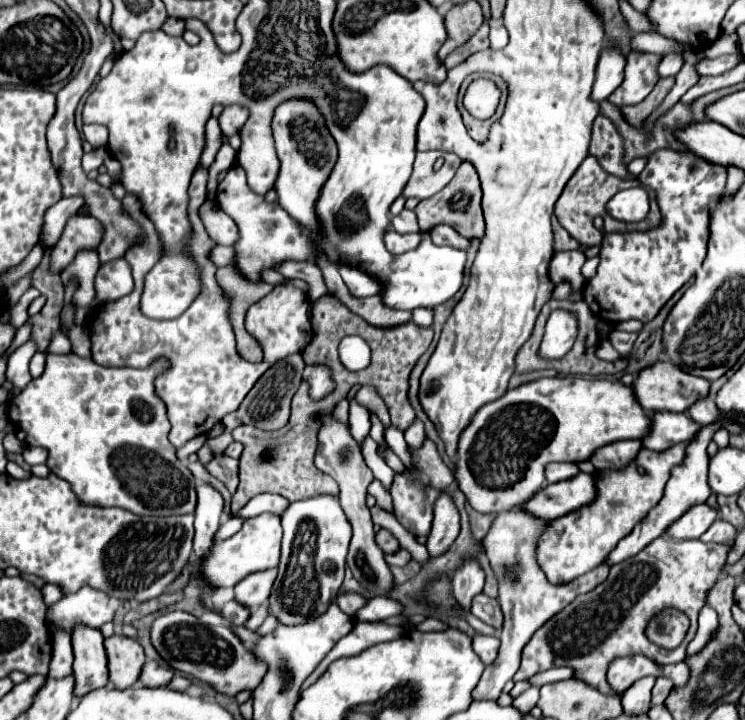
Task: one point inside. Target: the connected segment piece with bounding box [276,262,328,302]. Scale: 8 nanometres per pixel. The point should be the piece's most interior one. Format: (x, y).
(305, 271)

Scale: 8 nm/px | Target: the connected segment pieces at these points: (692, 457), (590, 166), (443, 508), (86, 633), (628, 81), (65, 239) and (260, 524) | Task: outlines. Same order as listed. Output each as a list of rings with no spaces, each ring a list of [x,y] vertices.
[[[700,428],[700,432],[696,434],[696,440],[690,440],[690,444],[686,446],[686,458],[682,460],[682,464],[678,464],[674,470],[672,470],[672,476],[670,476],[670,480],[668,480],[668,484],[666,484],[666,492],[664,492],[664,496],[662,496],[662,500],[648,512],[648,516],[626,536],[626,538],[622,538],[620,542],[618,542],[618,546],[606,556],[606,564],[608,566],[614,566],[614,564],[618,564],[618,562],[622,562],[622,560],[626,560],[626,558],[632,558],[632,556],[636,556],[640,550],[644,550],[652,540],[656,540],[656,538],[660,538],[664,532],[666,532],[666,528],[670,528],[682,514],[684,514],[684,510],[688,510],[688,508],[692,508],[692,506],[696,506],[696,504],[702,504],[702,502],[706,502],[708,500],[708,496],[712,494],[712,490],[710,490],[710,486],[708,486],[708,460],[710,460],[710,456],[708,456],[708,452],[706,452],[706,448],[708,448],[708,444],[712,442],[712,436],[714,436],[714,428]]]
[[[588,156],[586,160],[580,164],[580,168],[574,172],[574,176],[568,180],[564,192],[560,194],[558,202],[556,202],[556,218],[560,220],[560,224],[582,244],[582,246],[596,246],[602,242],[602,232],[594,228],[592,220],[596,216],[602,216],[606,218],[606,230],[618,230],[618,232],[630,232],[630,230],[648,230],[648,222],[620,222],[620,220],[614,220],[606,214],[606,204],[608,200],[620,192],[620,190],[626,190],[626,188],[634,188],[634,186],[640,186],[638,180],[620,180],[618,176],[612,176],[608,172],[604,172],[600,168],[600,164],[596,162],[596,158]]]
[[[442,492],[442,496],[436,500],[436,506],[434,506],[434,522],[428,534],[428,542],[426,542],[428,554],[438,556],[446,552],[448,546],[456,540],[458,532],[460,532],[458,508],[454,506],[450,494]]]
[[[76,624],[72,628],[72,648],[74,648],[74,696],[104,688],[108,684],[108,660],[102,644],[104,636],[98,628],[88,628]]]
[[[630,52],[626,58],[626,78],[608,100],[616,106],[642,102],[660,80],[658,64],[662,56],[650,52]]]
[[[76,214],[64,226],[60,240],[52,250],[52,272],[62,272],[72,260],[74,254],[82,248],[96,248],[100,244],[102,226],[90,214]]]
[[[260,514],[256,518],[248,518],[238,534],[224,542],[214,544],[212,552],[206,556],[202,564],[202,576],[212,586],[234,586],[252,572],[276,568],[280,562],[280,540],[282,540],[280,516]]]

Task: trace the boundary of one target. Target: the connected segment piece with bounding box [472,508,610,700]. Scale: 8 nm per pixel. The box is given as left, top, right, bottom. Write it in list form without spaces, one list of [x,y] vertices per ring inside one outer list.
[[[512,508],[512,510],[500,512],[496,516],[488,536],[482,540],[484,548],[486,548],[486,556],[498,578],[498,586],[500,586],[498,602],[504,612],[504,626],[502,626],[502,634],[500,634],[500,640],[502,640],[500,654],[494,664],[486,666],[480,682],[476,684],[476,688],[472,692],[474,700],[496,700],[500,696],[504,684],[508,680],[512,680],[512,676],[516,674],[516,670],[520,666],[522,648],[532,638],[532,634],[542,624],[546,624],[556,612],[566,608],[576,596],[590,592],[592,588],[596,588],[596,584],[600,584],[608,576],[610,568],[606,564],[600,564],[592,572],[588,572],[568,584],[558,584],[558,586],[550,584],[546,580],[544,572],[540,570],[540,566],[536,564],[536,538],[542,534],[544,524],[548,524],[548,522],[530,516],[520,508]]]

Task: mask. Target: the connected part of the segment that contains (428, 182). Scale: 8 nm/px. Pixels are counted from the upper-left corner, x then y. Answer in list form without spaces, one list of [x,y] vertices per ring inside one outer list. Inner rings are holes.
[[[432,150],[432,152],[418,152],[416,154],[416,162],[414,162],[414,172],[404,188],[404,196],[410,198],[430,198],[436,192],[440,192],[456,174],[456,168],[462,164],[462,160],[452,154],[452,152],[440,152],[440,150]],[[436,158],[444,158],[444,166],[440,170],[434,170],[434,162]]]

